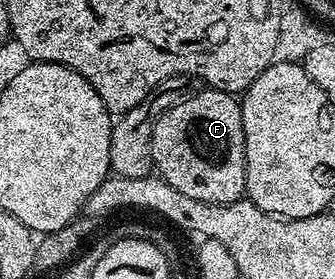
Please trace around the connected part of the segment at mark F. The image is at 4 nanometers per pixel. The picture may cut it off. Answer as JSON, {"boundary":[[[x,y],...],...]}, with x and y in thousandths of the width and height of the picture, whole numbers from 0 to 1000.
{"boundary":[[[597,315],[507,387],[460,444],[454,491],[454,591],[475,634],[504,652],[531,688],[606,724],[713,724],[731,706],[728,677],[728,462],[716,366],[696,341]]]}

